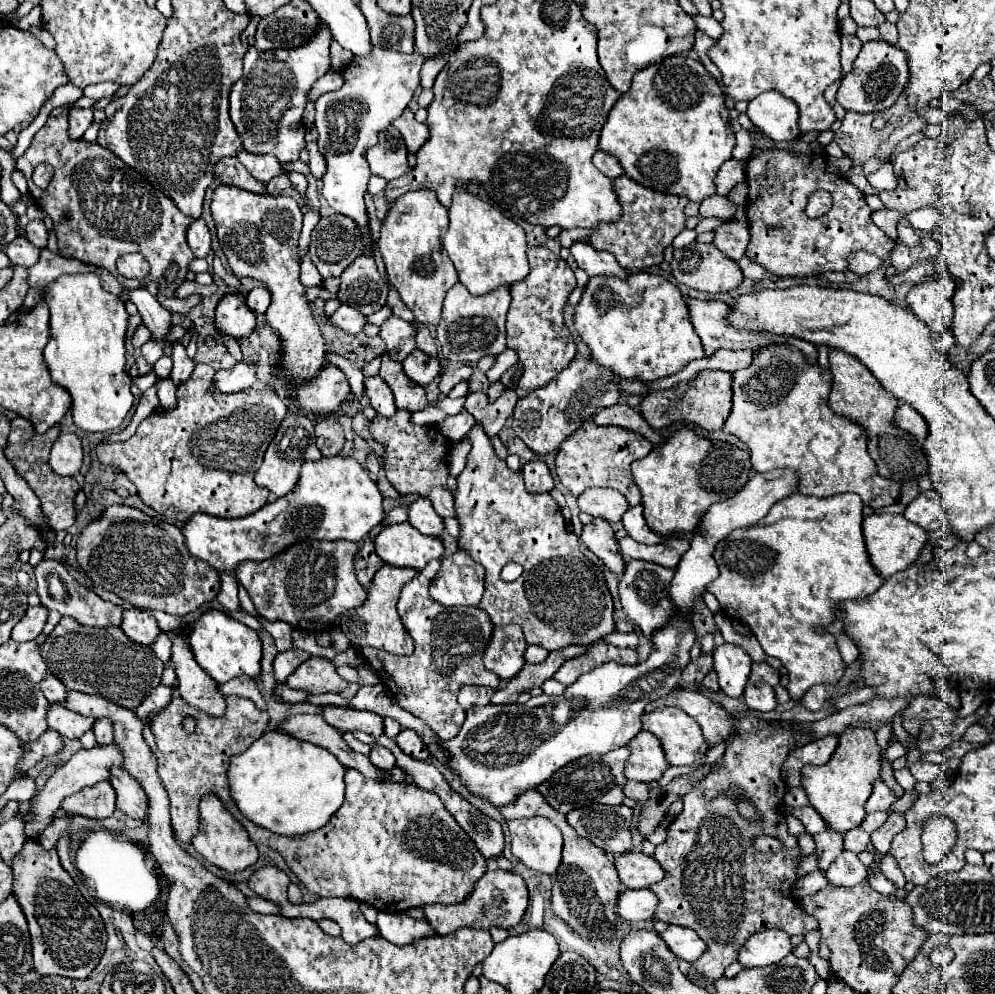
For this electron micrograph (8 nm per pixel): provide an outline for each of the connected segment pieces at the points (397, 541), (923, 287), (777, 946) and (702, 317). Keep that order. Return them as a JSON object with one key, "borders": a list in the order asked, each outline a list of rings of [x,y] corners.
{"borders":[[[[401,523],[385,527],[375,537],[375,551],[389,565],[421,571],[431,559],[439,559],[445,547],[439,537],[423,535],[415,527]]],[[[927,275],[913,285],[905,301],[907,301],[907,307],[933,331],[945,331],[951,327],[951,319],[953,319],[953,303],[951,303],[953,293],[955,293],[955,281],[951,275]]],[[[767,929],[751,935],[745,945],[739,949],[739,961],[745,969],[751,967],[767,967],[779,963],[783,957],[791,953],[793,945],[789,935],[779,929]]],[[[689,299],[689,313],[691,313],[691,323],[697,331],[697,335],[703,341],[703,349],[705,355],[713,355],[717,349],[751,349],[757,351],[759,347],[771,345],[771,343],[789,343],[795,345],[799,351],[803,351],[807,355],[807,361],[815,363],[817,361],[817,349],[813,343],[807,343],[805,339],[795,339],[795,337],[787,337],[787,335],[771,335],[769,331],[739,331],[739,329],[731,329],[727,315],[731,313],[731,307],[727,303],[721,301],[699,301],[699,299]]]]}

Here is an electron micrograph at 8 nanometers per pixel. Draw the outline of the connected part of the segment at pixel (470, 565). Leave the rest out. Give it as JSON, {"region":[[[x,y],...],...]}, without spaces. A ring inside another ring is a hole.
{"region":[[[459,549],[457,553],[441,559],[441,569],[429,585],[431,597],[445,605],[477,605],[483,597],[483,579],[485,569],[475,563],[467,551]]]}

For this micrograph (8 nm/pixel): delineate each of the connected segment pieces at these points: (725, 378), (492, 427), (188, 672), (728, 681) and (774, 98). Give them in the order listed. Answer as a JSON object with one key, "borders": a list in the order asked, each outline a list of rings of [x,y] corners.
{"borders":[[[[701,371],[699,375],[695,375],[691,383],[677,383],[671,389],[645,395],[645,399],[639,405],[639,413],[643,415],[643,419],[647,419],[647,423],[655,429],[679,421],[679,423],[695,423],[707,431],[717,431],[725,423],[729,411],[731,411],[731,373],[725,371]]],[[[505,389],[503,395],[495,403],[489,403],[485,393],[469,393],[465,397],[463,409],[467,409],[467,413],[471,413],[475,417],[475,421],[481,423],[485,433],[489,437],[493,437],[499,433],[499,429],[505,425],[505,421],[513,415],[513,407],[515,407],[517,399],[519,397],[515,395],[513,389]]],[[[185,637],[173,639],[171,661],[177,673],[177,691],[193,707],[209,713],[223,715],[225,697],[219,693],[219,685],[195,663],[193,651]]],[[[725,643],[713,651],[719,687],[729,697],[741,697],[751,671],[751,657],[737,645]]],[[[767,91],[749,101],[747,117],[773,141],[795,141],[801,135],[797,127],[799,109],[791,99],[775,91]]]]}

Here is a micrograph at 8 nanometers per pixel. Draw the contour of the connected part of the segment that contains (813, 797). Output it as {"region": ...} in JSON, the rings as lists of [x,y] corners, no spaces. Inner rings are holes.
{"region":[[[847,727],[839,737],[839,747],[833,753],[831,761],[821,767],[805,765],[801,769],[801,787],[807,793],[809,805],[823,815],[829,829],[837,833],[847,833],[861,825],[865,819],[865,801],[873,791],[873,781],[879,779],[881,759],[879,747],[875,741],[875,733],[871,729]]]}

